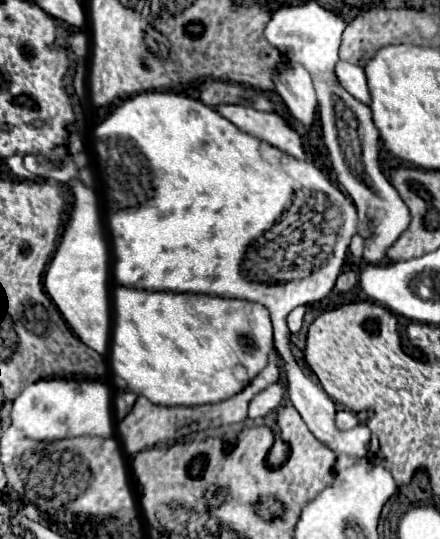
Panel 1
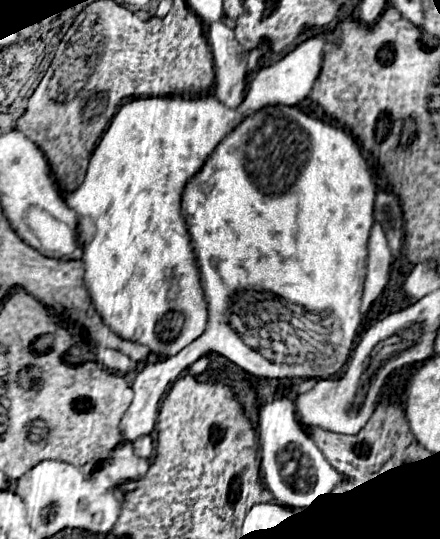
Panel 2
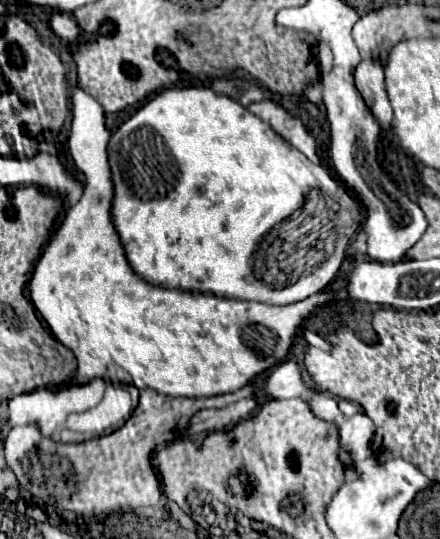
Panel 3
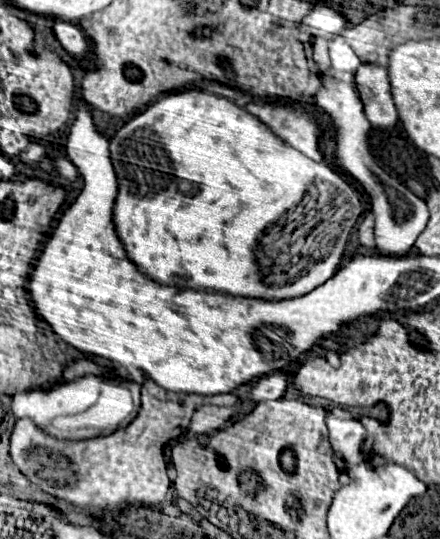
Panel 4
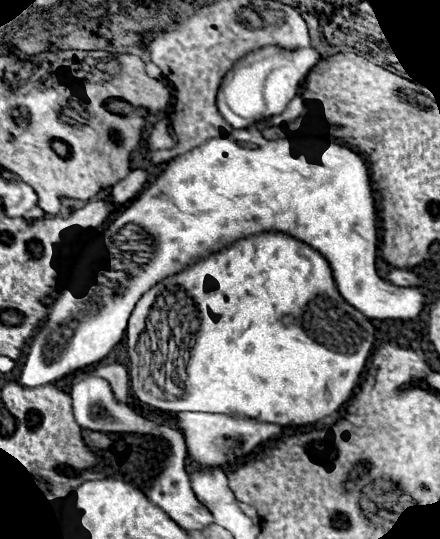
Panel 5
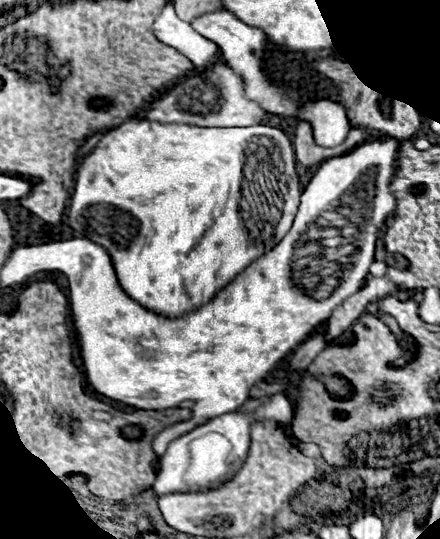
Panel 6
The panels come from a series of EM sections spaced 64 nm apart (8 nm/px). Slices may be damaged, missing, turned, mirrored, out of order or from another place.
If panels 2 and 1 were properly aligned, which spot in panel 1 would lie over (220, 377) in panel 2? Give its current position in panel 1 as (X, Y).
(314, 318)

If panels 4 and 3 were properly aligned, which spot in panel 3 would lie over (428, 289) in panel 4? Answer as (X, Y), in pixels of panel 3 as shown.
(426, 291)

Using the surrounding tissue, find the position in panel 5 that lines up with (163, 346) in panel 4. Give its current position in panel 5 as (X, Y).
(231, 177)

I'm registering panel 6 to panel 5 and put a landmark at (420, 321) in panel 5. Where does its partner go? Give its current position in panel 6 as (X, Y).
(19, 240)

